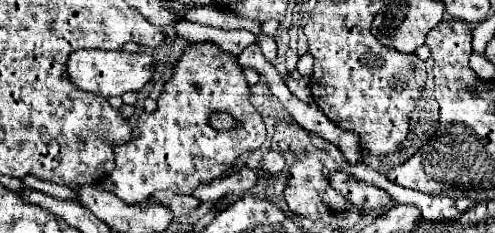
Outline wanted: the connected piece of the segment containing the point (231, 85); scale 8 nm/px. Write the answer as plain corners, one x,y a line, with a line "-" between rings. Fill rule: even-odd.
203,42
203,44
193,44
191,48
187,48
185,50
185,54
179,58
179,62
177,62
177,66
175,66
175,74
171,76
171,80
163,86
163,92
161,92
161,96
159,96
159,100
157,100
157,110
155,112
151,112
151,114
143,114
141,118
139,118
139,136
137,138
133,138
131,142
127,142
125,144
125,148
116,148
116,145
113,146
115,150
115,168
113,168
113,172
109,174
109,180
111,180
111,184
115,186
115,188
111,188
109,192
111,194
115,194
117,198
121,198
125,204
139,204
139,202
143,202
143,200
147,200
153,192
157,192
157,190
173,190
173,192
177,192
177,194
191,194
199,184
205,184
205,182
211,182
211,180
215,180
215,178
221,178
229,168
231,168
231,164
245,152
245,150
257,150
257,148
261,148
263,146
263,142
265,142
265,124
263,124
263,118
259,116
259,112
251,106
251,102
249,102
249,84
247,84
247,80
245,80
245,74
243,74
243,70
241,70
241,66
235,62
237,58
233,56
233,54
227,54
227,52
223,52
223,50
219,50
217,46
213,46
213,44
207,44
207,42
-
211,112
227,112
227,114
231,114
239,124
243,124
243,126
237,126
237,128
231,128
231,130
225,130
225,132
217,132
217,130
213,130
211,126
209,126
209,116
211,116

